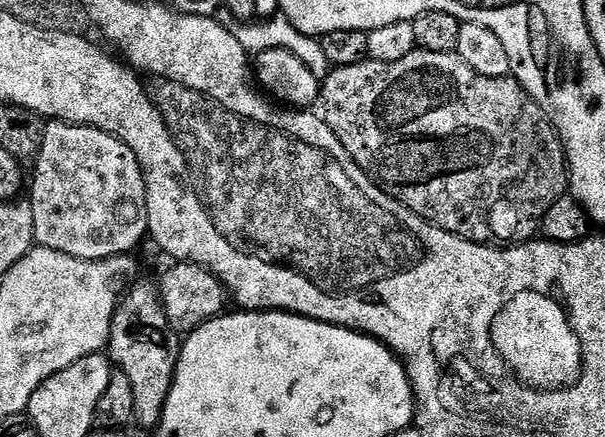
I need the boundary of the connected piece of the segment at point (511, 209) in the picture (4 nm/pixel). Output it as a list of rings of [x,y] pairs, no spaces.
[[[414,49],[395,63],[366,60],[330,69],[321,84],[320,106],[319,116],[329,125],[331,132],[335,132],[343,148],[347,148],[347,152],[353,157],[355,164],[359,164],[366,178],[371,179],[382,192],[397,199],[398,203],[424,218],[426,222],[432,222],[447,232],[467,239],[468,242],[520,244],[536,239],[541,229],[541,218],[547,208],[551,208],[555,200],[566,197],[569,190],[569,164],[565,160],[565,146],[553,123],[541,111],[541,105],[518,84],[516,78],[479,76],[479,72],[475,72],[475,68],[471,68],[471,64],[467,64],[456,52],[448,54]]]

